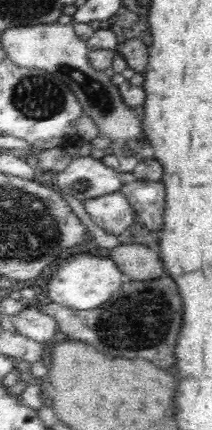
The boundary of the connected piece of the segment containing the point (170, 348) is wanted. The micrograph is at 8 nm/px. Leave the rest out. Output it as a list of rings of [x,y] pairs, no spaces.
[[[170,276],[146,282],[126,282],[110,302],[94,308],[94,310],[70,310],[68,306],[50,302],[46,306],[36,306],[42,314],[50,316],[58,332],[66,334],[70,340],[86,342],[96,350],[120,350],[122,358],[144,358],[160,368],[174,370],[176,366],[176,342],[182,330],[184,310],[178,288]]]

